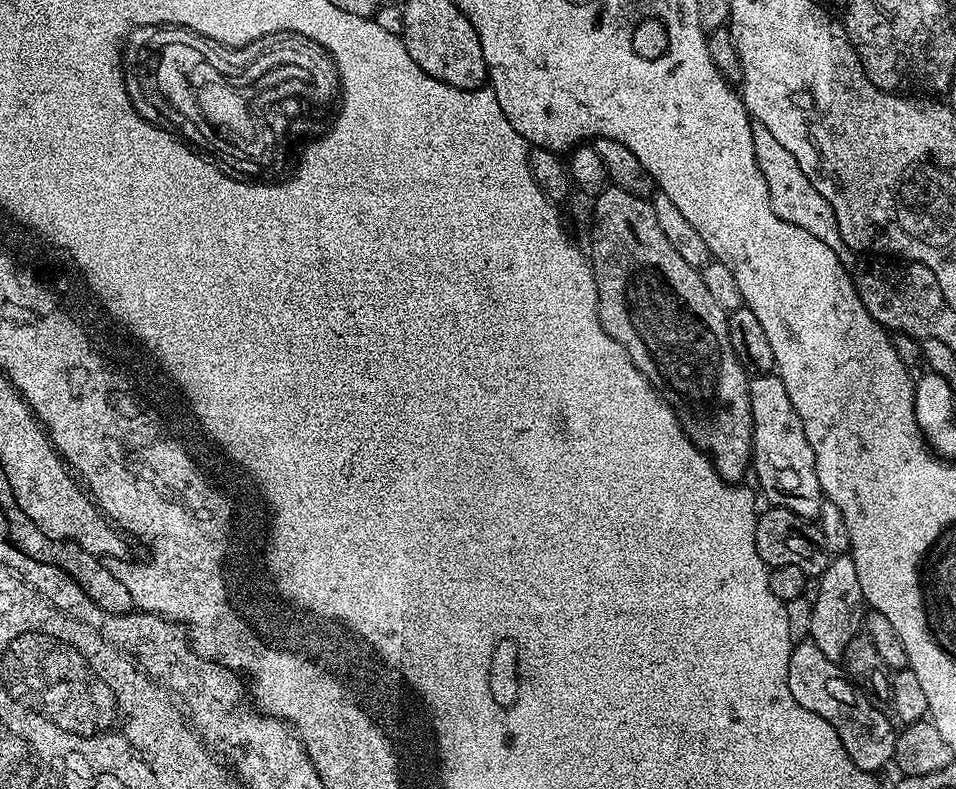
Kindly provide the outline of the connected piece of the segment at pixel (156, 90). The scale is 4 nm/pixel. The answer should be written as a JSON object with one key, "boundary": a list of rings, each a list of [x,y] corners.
{"boundary":[[[187,25],[158,26],[158,44],[152,44],[152,50],[148,50],[144,58],[122,58],[130,102],[134,102],[134,110],[138,110],[146,122],[167,132],[175,132],[185,144],[195,148],[206,162],[210,162],[210,166],[222,168],[247,184],[281,187],[285,177],[279,176],[280,167],[287,162],[288,156],[295,157],[301,145],[309,139],[307,136],[312,124],[322,134],[329,131],[329,121],[324,121],[320,108],[337,103],[336,66],[318,42],[295,30],[263,35],[240,50],[240,60],[228,60],[223,66],[218,63],[218,52],[234,56],[236,50],[224,44],[218,45],[214,38]]]}

